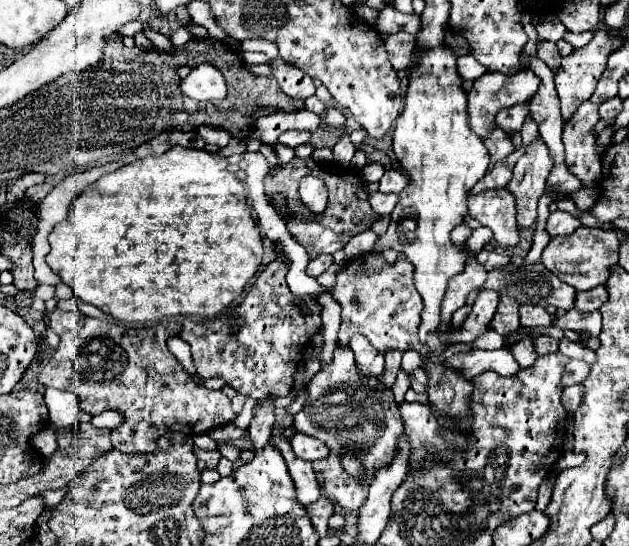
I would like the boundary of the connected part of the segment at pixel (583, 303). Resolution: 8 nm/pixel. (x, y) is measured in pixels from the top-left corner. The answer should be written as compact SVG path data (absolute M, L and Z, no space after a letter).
M596 286L588 292L578 292L576 310L592 312L592 310L598 310L606 300L608 300L608 290L604 286Z

